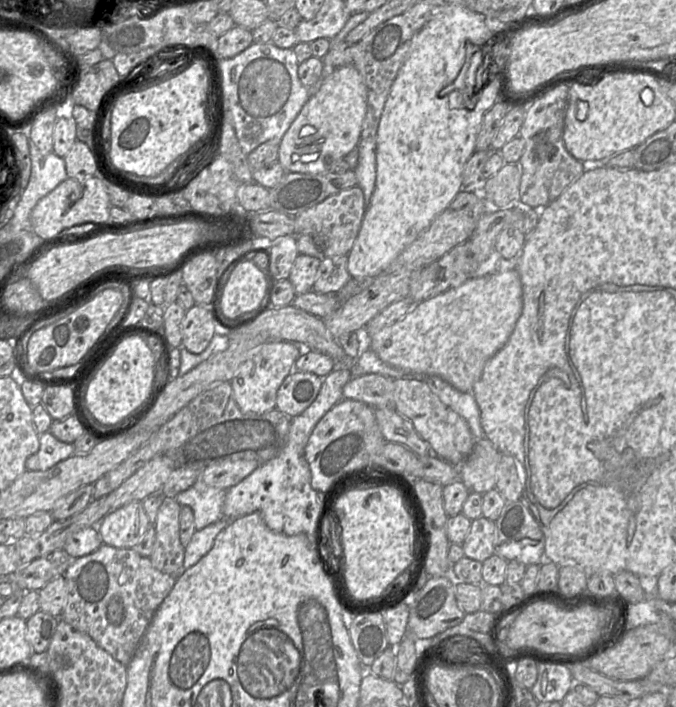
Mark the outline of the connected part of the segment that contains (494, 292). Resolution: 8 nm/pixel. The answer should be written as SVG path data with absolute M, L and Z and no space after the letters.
M510 269L505 272L475 277L471 276L461 284L446 290L436 296L421 301L413 305L410 311L396 321L392 325L386 326L377 333L371 335L371 349L377 356L385 363L405 371L408 376L438 376L452 385L454 388L461 392L471 392L474 384L479 380L482 375L483 369L487 361L495 355L508 341L511 333L513 332L516 322L522 312L522 284L517 270Z

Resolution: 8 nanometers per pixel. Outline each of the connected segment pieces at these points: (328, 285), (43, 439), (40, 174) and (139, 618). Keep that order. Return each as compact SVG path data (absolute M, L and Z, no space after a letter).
M347 255L323 257L312 290L317 293L335 294L350 280Z
M49 431L40 434L39 442L39 450L29 456L25 462L27 471L48 470L74 455L73 443L62 442Z
M30 140L29 151L31 174L10 220L10 227L14 229L30 229L32 209L40 199L68 178L64 157L57 156L53 151L42 152Z
M106 544L88 555L74 559L63 575L67 584L67 602L59 619L90 636L124 666L131 661L157 608L176 582L176 578L157 570L149 557L141 556L132 548L115 548Z

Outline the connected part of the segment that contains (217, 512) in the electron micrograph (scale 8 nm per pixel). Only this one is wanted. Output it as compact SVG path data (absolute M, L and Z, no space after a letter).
M194 487L180 492L175 497L181 506L189 506L194 515L196 530L218 521L223 517L223 504L227 489L210 488L198 491Z

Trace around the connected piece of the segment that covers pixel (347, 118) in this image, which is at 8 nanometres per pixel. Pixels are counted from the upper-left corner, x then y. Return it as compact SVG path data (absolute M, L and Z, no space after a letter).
M353 64L337 67L311 92L279 143L278 161L287 172L328 172L339 159L357 147L367 111L367 88Z

